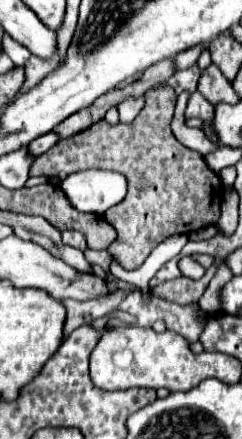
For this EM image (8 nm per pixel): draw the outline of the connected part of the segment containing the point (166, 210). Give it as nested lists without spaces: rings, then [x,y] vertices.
[[[161,85],[145,93],[145,107],[133,123],[109,125],[105,119],[77,133],[77,137],[61,139],[53,149],[43,153],[31,165],[31,175],[67,177],[71,171],[107,169],[121,173],[129,183],[125,201],[113,205],[105,219],[115,227],[117,239],[109,245],[109,253],[119,259],[125,269],[139,269],[149,253],[175,233],[193,233],[213,225],[219,219],[225,187],[205,159],[179,143],[171,131],[177,95],[173,87]]]

